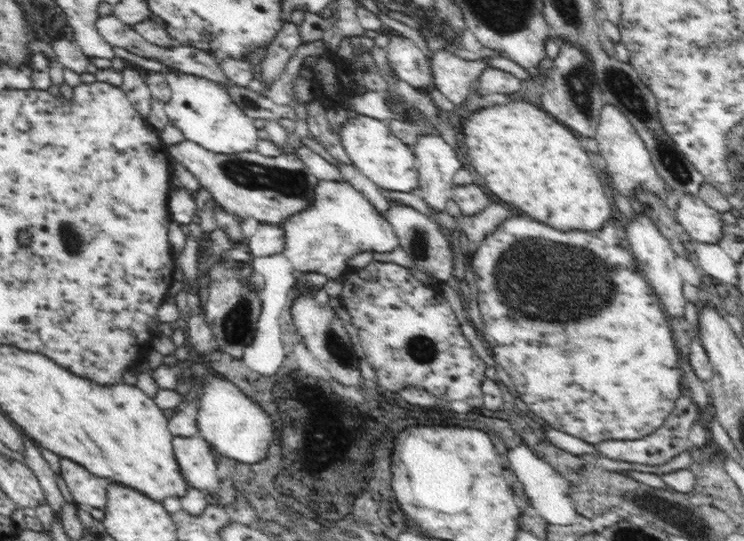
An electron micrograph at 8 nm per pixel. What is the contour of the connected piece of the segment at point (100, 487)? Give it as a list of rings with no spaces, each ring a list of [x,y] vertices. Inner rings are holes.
[[[60,460],[60,473],[75,502],[104,509],[107,503],[108,480],[100,480],[72,460]]]

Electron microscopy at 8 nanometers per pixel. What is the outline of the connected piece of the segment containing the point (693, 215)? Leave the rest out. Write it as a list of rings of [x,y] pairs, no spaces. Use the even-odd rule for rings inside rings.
[[[685,194],[678,202],[672,220],[678,228],[690,235],[691,240],[717,244],[723,234],[723,220],[715,209],[698,196]]]

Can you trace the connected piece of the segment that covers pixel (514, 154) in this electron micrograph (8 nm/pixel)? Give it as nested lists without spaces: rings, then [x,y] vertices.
[[[528,102],[484,108],[464,122],[464,134],[470,164],[502,202],[560,230],[600,230],[610,218],[610,198],[590,164],[590,156],[570,130],[540,108]]]

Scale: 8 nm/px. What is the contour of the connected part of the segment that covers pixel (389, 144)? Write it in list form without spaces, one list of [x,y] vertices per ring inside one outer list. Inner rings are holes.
[[[357,114],[355,118],[347,118],[339,122],[337,136],[341,138],[352,165],[378,188],[406,193],[418,188],[419,175],[414,152],[411,146],[405,145],[397,136],[394,136],[387,121]]]

